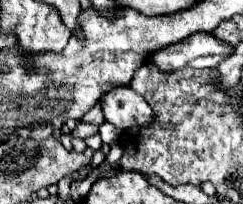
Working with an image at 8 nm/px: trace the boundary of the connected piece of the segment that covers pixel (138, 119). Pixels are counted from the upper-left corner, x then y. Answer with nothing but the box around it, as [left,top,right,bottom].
[101,87,153,129]

